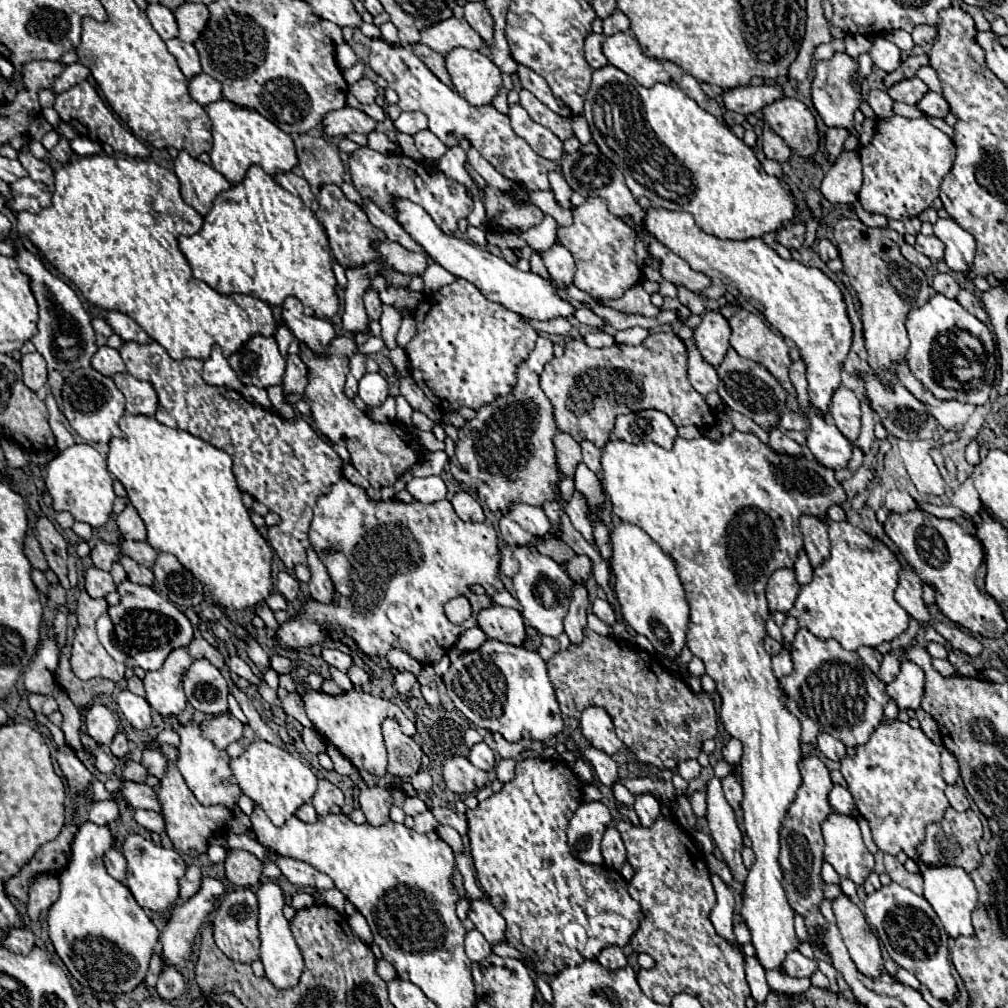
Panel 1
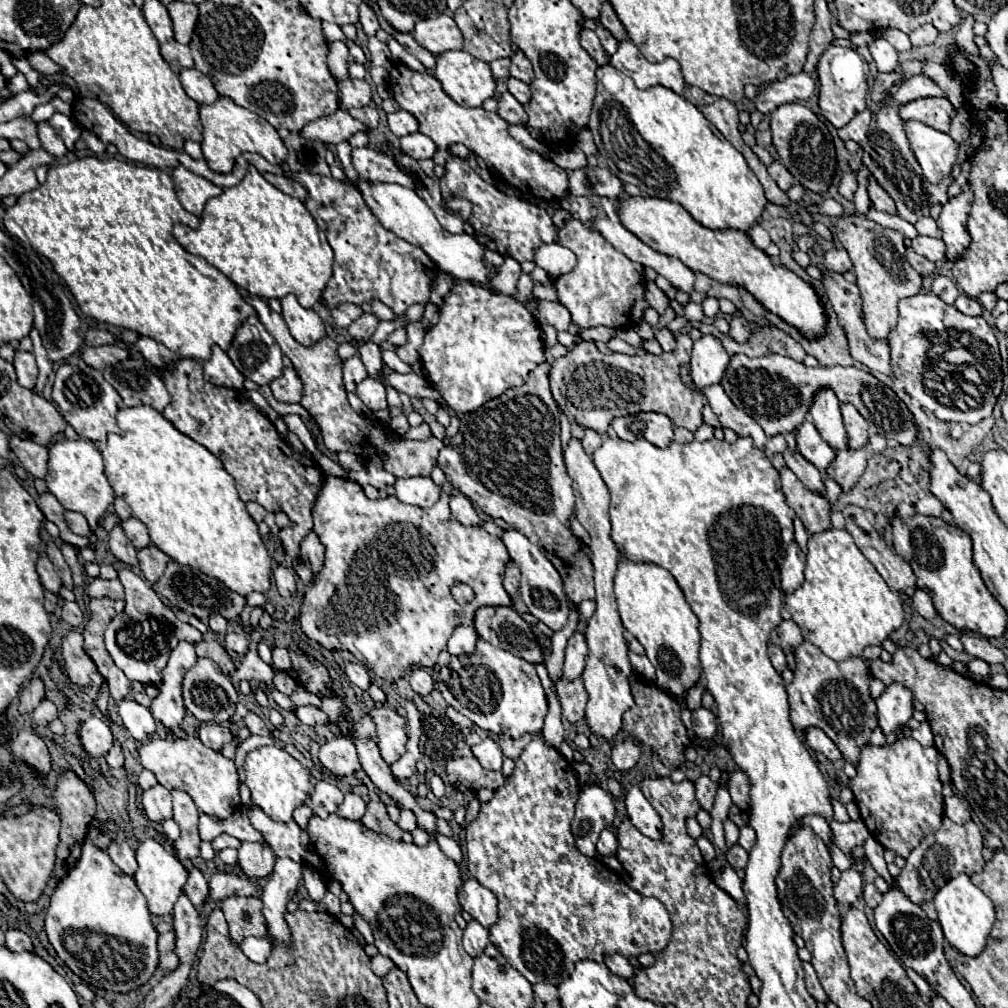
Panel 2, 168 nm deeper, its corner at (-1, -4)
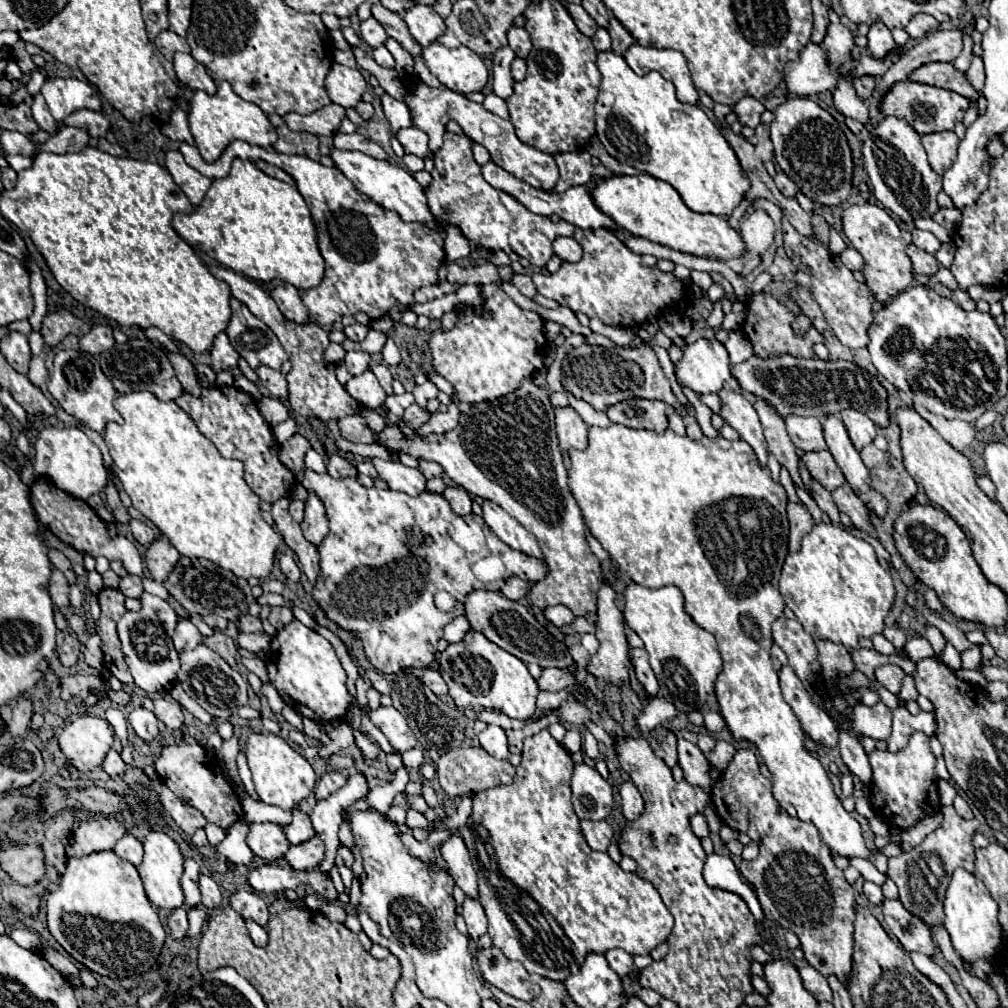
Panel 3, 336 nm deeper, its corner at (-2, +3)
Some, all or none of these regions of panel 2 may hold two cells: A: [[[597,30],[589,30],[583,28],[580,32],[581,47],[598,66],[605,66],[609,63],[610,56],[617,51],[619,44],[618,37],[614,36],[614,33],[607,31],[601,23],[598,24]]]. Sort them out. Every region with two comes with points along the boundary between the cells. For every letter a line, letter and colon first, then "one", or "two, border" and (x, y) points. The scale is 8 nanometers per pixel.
A: two, border (596, 32), (602, 48), (609, 57)

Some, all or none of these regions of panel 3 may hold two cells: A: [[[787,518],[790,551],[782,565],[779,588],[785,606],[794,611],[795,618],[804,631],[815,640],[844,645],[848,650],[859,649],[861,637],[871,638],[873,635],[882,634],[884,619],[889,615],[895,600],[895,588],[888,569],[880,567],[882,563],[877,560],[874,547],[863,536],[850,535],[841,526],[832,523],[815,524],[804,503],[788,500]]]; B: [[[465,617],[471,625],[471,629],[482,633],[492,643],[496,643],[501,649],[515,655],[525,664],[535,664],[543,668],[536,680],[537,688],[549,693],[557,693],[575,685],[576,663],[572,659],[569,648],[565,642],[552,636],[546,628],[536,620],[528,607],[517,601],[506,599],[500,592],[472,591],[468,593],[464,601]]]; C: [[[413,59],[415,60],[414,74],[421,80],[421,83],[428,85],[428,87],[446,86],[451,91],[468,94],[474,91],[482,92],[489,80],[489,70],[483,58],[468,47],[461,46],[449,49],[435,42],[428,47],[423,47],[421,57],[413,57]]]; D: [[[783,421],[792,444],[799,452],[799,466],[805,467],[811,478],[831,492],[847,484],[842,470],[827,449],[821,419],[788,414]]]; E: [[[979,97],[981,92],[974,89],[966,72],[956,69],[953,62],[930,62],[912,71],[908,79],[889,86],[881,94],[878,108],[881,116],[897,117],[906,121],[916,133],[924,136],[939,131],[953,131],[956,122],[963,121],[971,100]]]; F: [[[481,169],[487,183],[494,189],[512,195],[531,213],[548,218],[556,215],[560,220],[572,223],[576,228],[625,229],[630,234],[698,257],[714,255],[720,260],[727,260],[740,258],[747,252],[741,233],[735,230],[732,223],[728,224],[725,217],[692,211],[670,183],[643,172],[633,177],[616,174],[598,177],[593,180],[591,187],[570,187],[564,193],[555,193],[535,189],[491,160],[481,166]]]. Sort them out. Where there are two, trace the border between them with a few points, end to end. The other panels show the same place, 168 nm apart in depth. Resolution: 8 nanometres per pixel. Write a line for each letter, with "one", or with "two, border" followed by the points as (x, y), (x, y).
A: two, border (815, 524), (801, 539), (799, 548), (790, 551)
B: two, border (543, 668), (559, 668), (574, 668)
C: two, border (421, 56), (425, 67), (441, 85)
D: two, border (826, 448), (812, 450), (798, 451)
E: two, border (908, 79), (953, 90), (970, 100)
F: two, border (590, 187), (589, 196), (591, 200), (621, 228)

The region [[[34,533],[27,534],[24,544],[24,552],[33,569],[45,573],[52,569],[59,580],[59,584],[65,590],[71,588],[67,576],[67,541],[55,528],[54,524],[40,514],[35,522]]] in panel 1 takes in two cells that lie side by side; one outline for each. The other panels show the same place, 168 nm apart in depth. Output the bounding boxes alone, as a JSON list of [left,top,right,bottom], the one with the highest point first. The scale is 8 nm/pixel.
[[34,514,71,590],[24,533,49,573]]

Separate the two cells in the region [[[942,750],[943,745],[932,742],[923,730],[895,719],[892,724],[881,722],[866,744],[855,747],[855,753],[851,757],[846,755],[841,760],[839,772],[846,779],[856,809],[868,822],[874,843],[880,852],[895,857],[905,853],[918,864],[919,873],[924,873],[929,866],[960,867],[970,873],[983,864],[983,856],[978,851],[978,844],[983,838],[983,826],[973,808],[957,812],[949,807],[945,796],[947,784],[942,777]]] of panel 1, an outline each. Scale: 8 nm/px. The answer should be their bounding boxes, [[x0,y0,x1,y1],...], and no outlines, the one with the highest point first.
[[841,719,949,860],[917,808,983,873]]

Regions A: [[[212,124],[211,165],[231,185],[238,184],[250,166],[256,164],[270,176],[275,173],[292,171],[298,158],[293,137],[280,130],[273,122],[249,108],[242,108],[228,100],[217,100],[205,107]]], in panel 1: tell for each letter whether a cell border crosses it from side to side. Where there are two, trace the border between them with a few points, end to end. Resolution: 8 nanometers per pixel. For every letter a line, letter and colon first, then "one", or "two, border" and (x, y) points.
A: one

